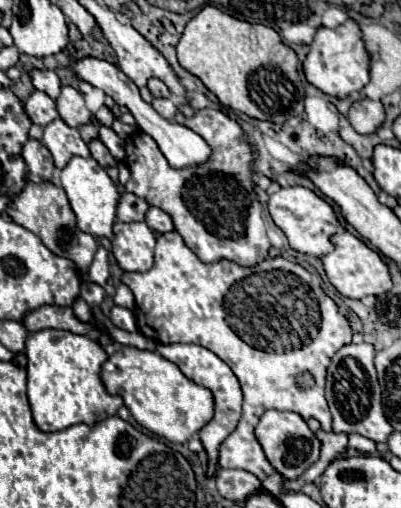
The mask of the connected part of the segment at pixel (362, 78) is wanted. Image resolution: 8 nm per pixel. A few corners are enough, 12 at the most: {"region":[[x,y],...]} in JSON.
{"region":[[354,20],[318,28],[306,80],[334,98],[368,84]]}

